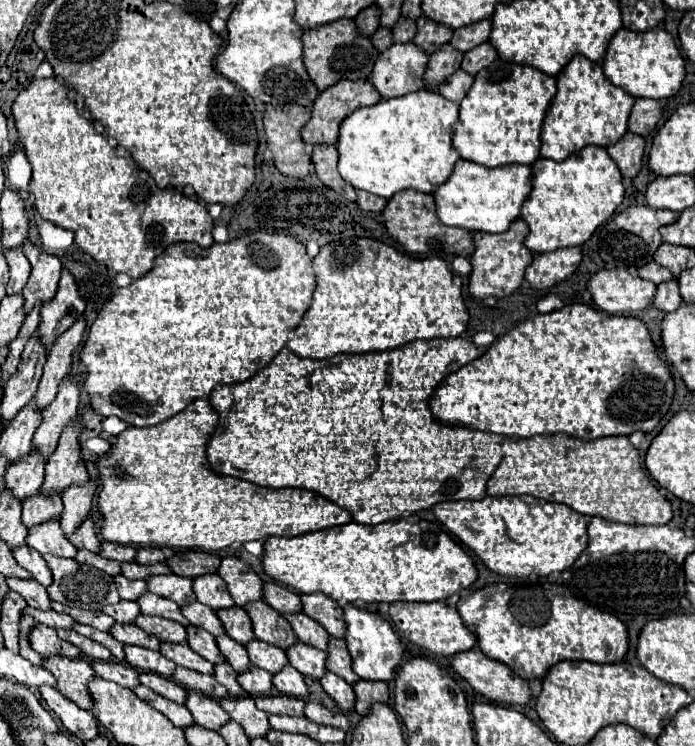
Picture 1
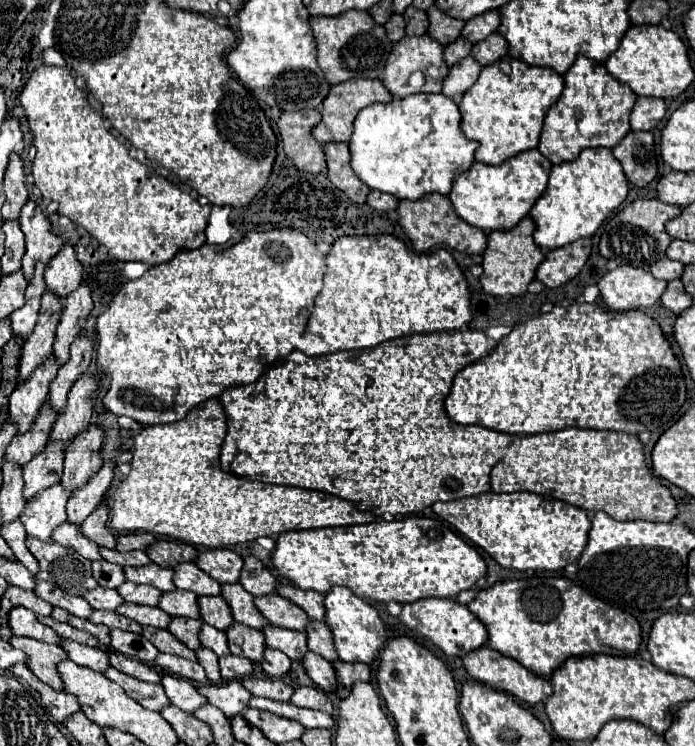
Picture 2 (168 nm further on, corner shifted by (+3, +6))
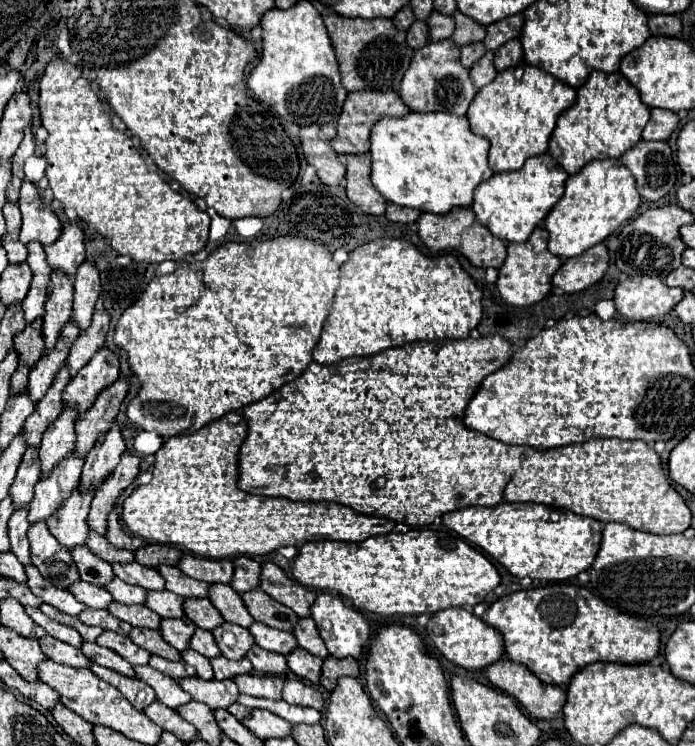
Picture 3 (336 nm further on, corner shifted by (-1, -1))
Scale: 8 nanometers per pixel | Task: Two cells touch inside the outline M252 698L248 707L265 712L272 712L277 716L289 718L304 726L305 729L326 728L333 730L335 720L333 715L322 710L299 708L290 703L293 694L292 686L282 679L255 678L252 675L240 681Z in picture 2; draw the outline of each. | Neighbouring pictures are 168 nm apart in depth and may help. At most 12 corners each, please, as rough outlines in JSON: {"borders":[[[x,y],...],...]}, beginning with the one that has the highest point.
{"borders":[[[282,679],[240,682],[252,696],[289,702],[292,686]],[[252,696],[248,707],[289,718],[305,729],[333,730],[333,715]]]}

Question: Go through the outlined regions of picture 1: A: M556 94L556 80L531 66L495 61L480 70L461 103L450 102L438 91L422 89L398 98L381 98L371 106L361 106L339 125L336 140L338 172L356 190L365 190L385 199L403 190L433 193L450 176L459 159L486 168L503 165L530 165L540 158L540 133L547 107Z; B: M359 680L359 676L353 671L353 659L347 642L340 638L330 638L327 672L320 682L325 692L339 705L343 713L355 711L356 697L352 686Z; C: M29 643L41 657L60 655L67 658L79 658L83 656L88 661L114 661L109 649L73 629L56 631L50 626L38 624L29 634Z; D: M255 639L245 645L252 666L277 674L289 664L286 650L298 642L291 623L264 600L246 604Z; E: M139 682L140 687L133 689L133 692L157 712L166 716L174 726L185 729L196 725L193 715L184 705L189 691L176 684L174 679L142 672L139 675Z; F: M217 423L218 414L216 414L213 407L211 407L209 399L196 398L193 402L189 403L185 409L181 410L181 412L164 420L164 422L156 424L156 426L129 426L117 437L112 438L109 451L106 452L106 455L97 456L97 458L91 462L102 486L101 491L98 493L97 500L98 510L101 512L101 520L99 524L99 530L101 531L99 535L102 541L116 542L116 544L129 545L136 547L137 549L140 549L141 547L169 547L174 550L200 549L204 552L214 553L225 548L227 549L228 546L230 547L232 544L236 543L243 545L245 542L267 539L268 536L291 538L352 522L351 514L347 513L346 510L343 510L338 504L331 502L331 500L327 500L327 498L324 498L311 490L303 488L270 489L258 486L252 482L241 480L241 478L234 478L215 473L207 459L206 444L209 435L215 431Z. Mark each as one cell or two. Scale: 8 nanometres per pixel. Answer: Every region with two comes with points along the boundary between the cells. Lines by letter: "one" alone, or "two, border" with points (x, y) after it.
A: two, border (458, 105), (458, 115), (453, 125), (451, 145), (460, 158)
B: two, border (327, 671), (339, 675), (351, 687)
C: two, border (57, 631), (56, 633), (60, 637), (74, 644), (83, 655)
D: two, border (255, 639), (276, 645), (285, 650)
E: two, border (140, 685), (144, 685), (169, 700), (183, 705)
F: one

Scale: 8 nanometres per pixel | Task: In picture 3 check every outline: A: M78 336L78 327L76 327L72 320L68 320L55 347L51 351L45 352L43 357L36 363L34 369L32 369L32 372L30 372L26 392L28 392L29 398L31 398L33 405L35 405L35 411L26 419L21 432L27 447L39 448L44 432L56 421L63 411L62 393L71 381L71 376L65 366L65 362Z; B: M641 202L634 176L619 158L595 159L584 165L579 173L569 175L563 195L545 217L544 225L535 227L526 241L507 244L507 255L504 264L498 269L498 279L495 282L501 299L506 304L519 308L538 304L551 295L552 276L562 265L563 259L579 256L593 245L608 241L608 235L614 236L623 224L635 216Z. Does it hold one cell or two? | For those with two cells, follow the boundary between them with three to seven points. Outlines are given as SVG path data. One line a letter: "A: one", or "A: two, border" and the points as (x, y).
A: two, border (64, 366), (55, 374), (51, 384), (39, 399), (37, 405)
B: two, border (544, 225), (548, 233), (547, 248), (562, 259)

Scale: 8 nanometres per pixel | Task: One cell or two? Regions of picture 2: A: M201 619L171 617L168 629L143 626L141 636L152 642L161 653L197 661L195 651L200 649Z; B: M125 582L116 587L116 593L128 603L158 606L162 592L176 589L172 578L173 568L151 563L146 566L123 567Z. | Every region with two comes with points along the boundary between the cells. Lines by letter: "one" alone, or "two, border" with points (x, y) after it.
A: two, border (168, 629), (174, 637), (194, 651)
B: two, border (125, 580), (130, 579), (138, 583), (148, 583), (161, 592)

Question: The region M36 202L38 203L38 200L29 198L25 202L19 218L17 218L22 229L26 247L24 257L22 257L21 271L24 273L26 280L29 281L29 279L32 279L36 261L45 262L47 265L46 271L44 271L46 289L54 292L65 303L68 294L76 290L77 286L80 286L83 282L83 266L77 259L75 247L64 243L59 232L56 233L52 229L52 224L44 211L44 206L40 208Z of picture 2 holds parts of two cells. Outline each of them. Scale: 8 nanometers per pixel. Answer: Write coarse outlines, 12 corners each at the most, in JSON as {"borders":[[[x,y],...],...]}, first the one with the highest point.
{"borders":[[[29,198],[18,219],[25,239],[22,273],[54,258],[64,241],[38,200]],[[64,243],[44,271],[46,289],[65,303],[83,282],[75,247]]]}

